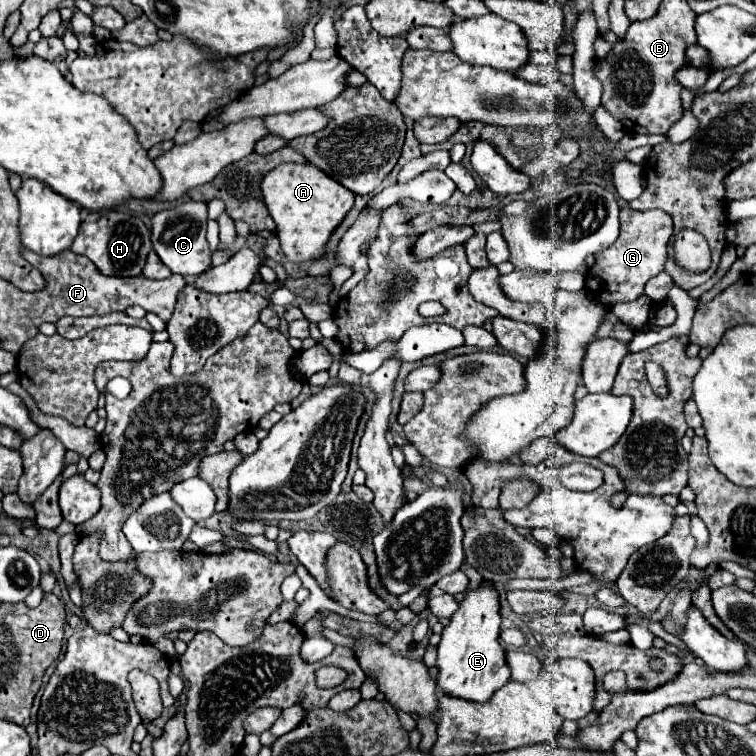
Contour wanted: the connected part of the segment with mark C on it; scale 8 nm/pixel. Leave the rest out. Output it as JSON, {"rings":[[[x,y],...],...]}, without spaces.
{"rings":[[[180,202],[174,208],[156,212],[152,216],[152,246],[160,260],[174,272],[182,276],[198,276],[210,268],[210,248],[206,240],[208,206],[206,202]]]}

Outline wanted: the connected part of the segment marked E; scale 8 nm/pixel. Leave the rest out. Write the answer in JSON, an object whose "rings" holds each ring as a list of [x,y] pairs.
{"rings":[[[482,582],[474,590],[468,590],[460,608],[450,618],[450,624],[442,630],[442,640],[438,644],[438,688],[446,694],[486,702],[494,690],[502,688],[508,682],[510,670],[506,666],[504,648],[500,646],[500,592],[494,582]]]}

